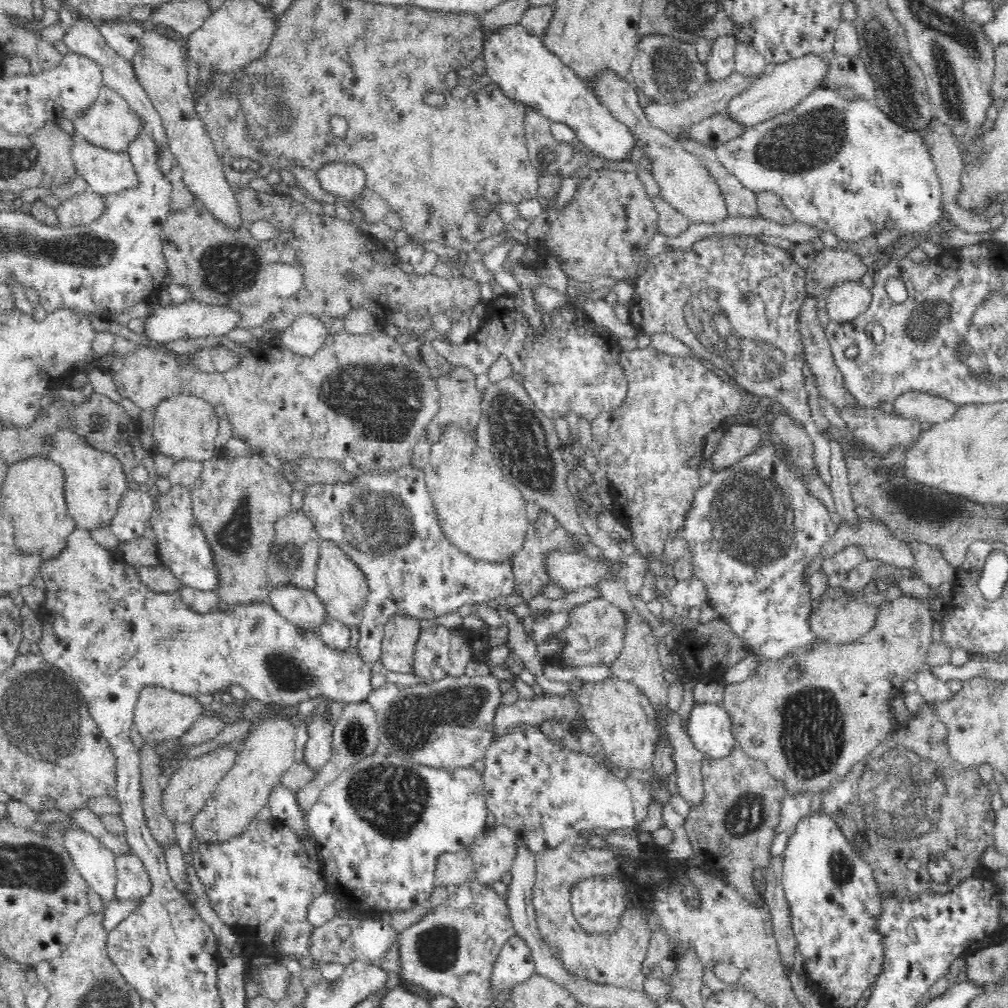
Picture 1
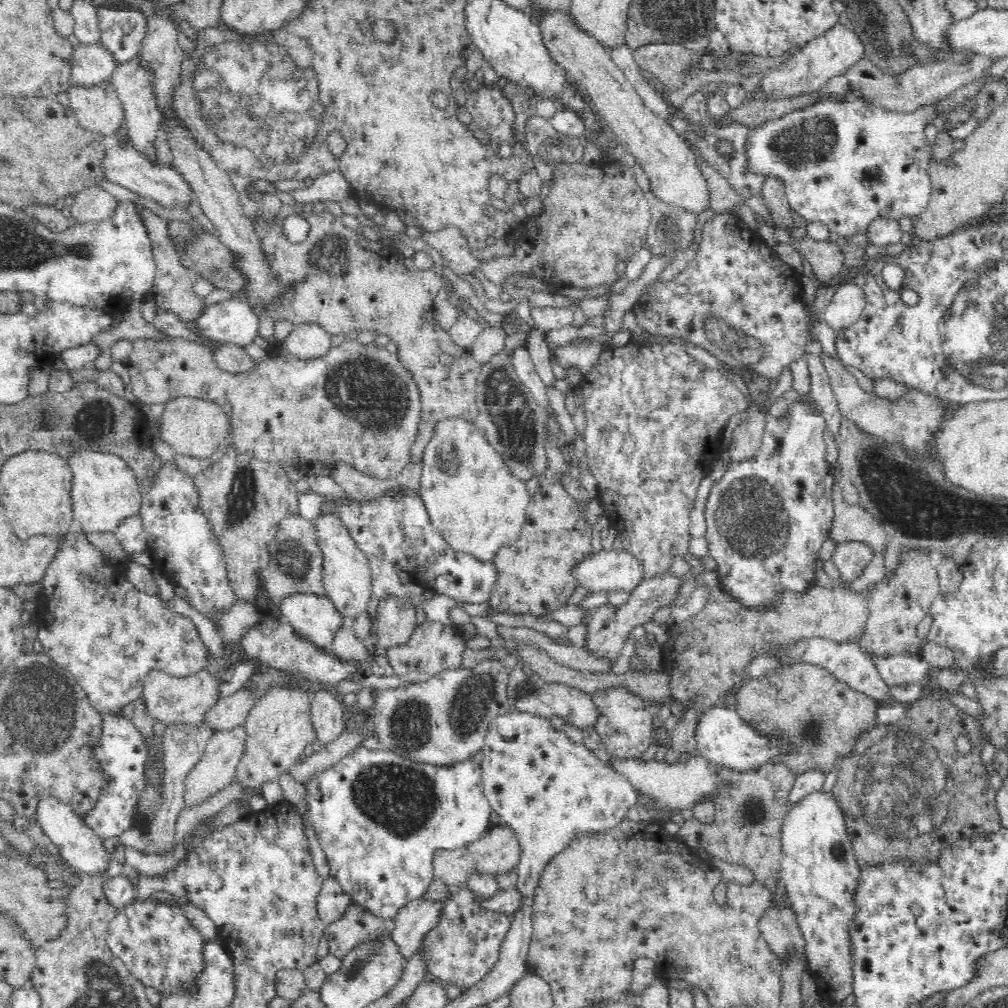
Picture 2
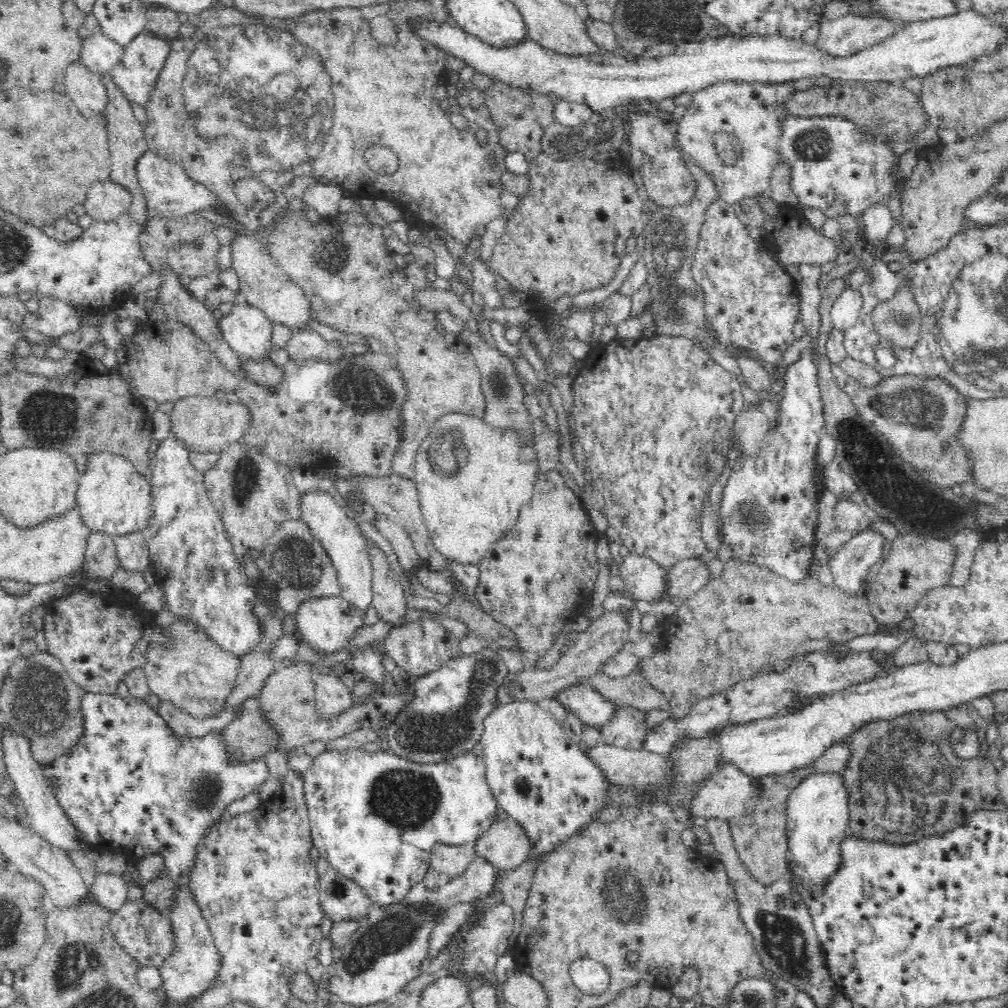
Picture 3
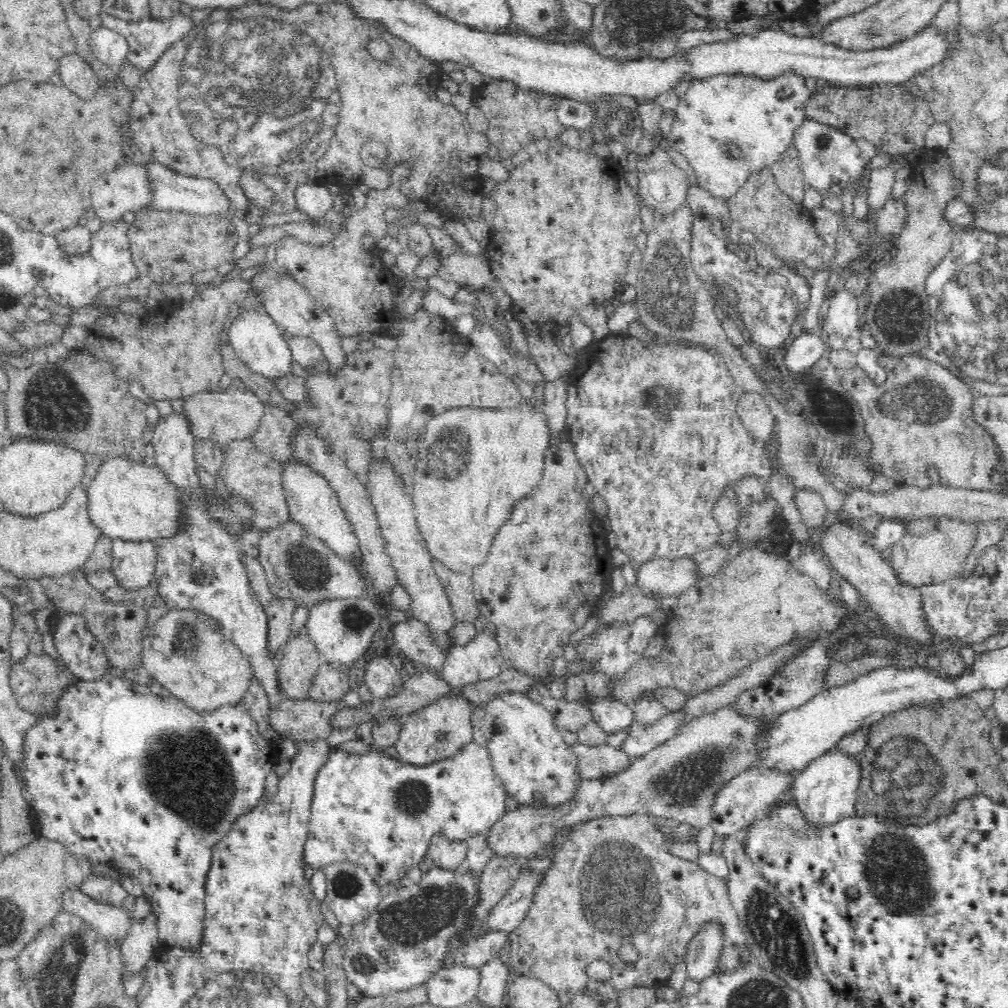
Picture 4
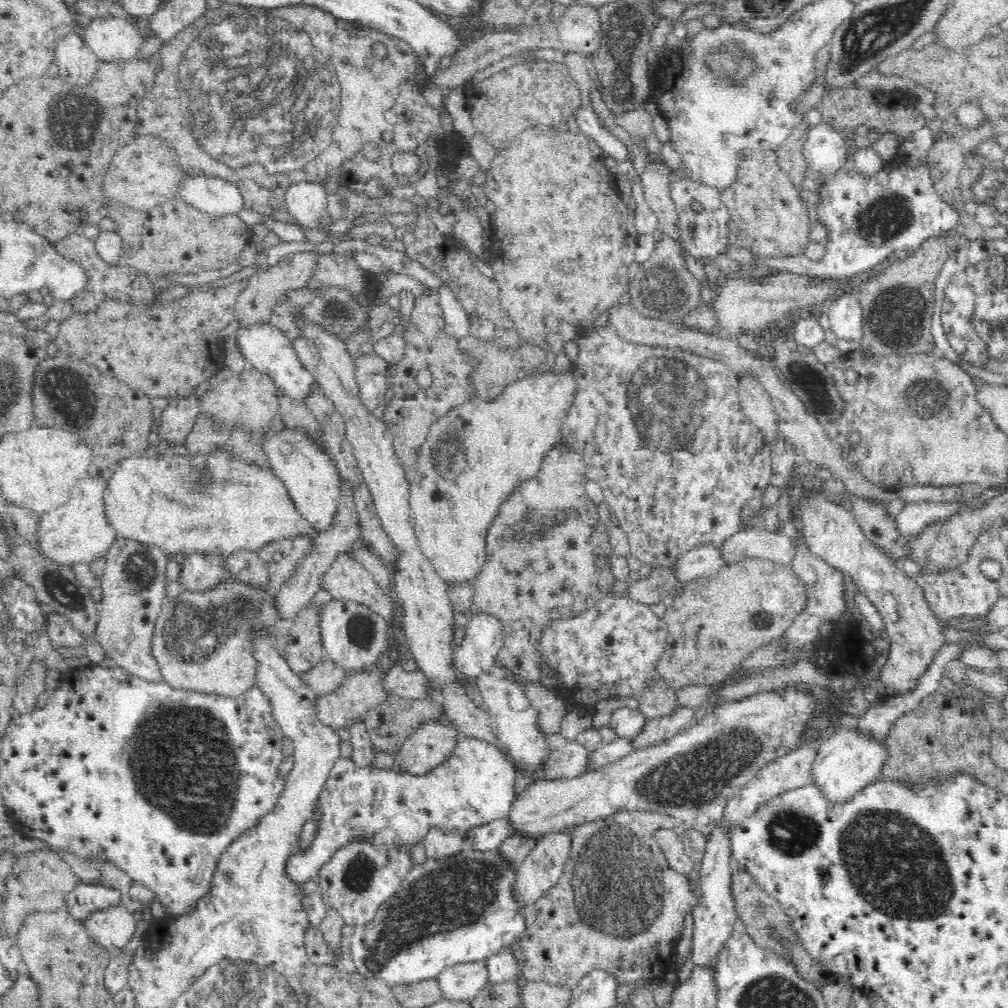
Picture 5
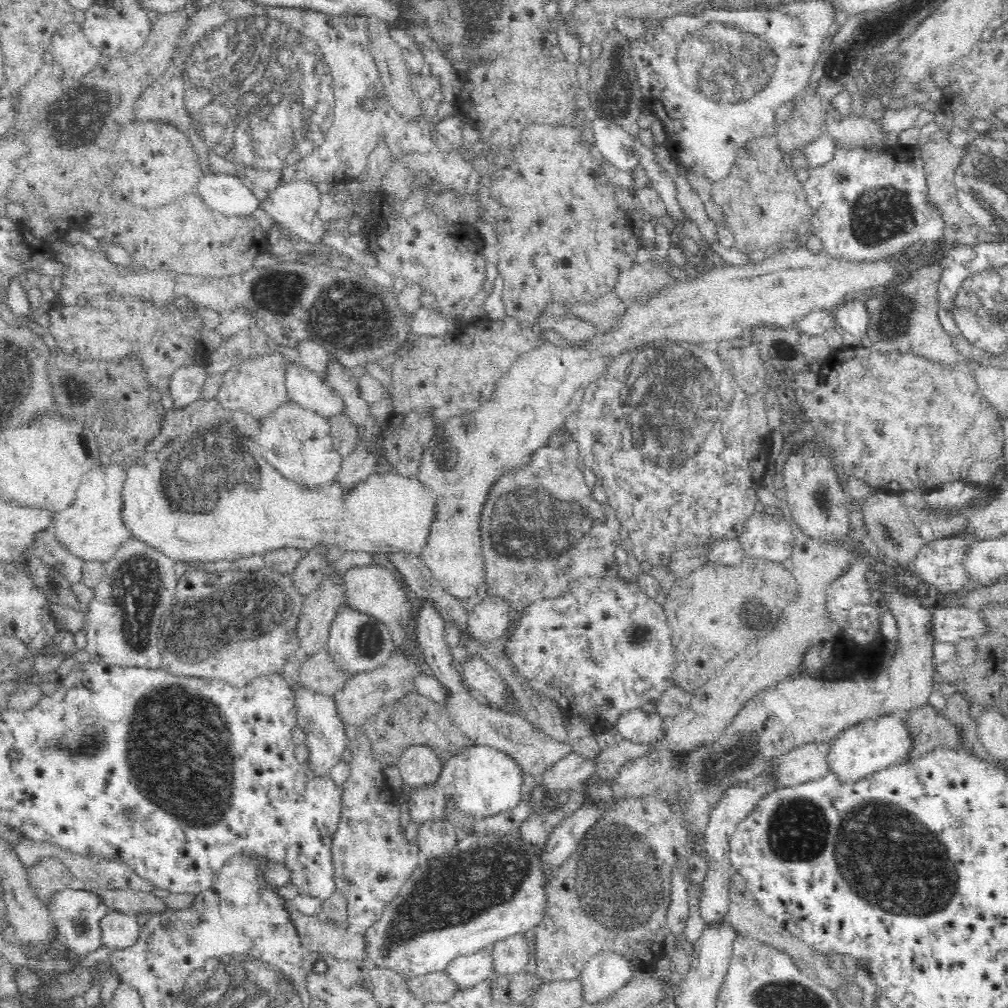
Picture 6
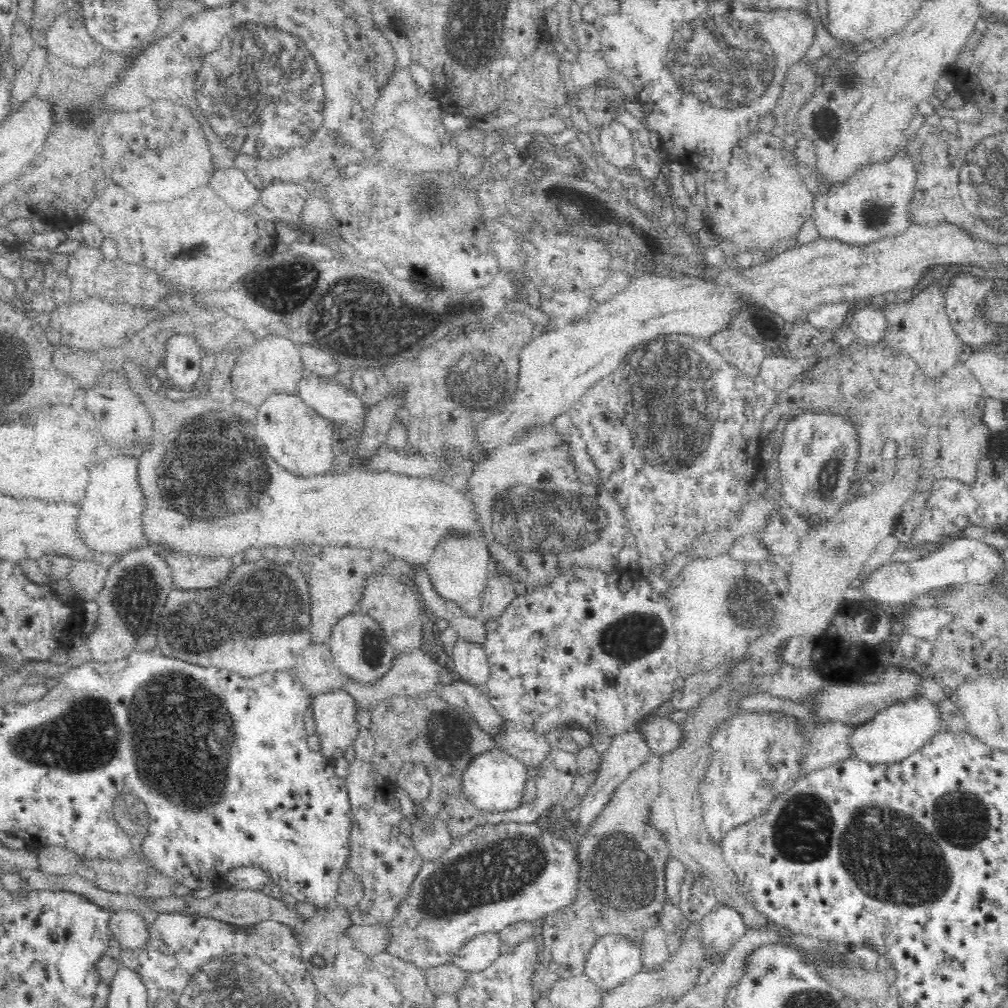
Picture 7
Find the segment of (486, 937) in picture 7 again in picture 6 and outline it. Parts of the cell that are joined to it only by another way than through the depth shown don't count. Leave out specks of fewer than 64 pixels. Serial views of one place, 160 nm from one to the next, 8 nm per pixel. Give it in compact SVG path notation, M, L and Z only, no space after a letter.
M480 949L469 955L457 956L450 962L446 972L460 983L460 988L466 988L490 977L494 970L492 953L490 950Z

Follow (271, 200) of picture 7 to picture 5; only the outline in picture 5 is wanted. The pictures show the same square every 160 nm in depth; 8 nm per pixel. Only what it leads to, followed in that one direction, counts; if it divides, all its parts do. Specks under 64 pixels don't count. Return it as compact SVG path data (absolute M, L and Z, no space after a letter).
M292 183L285 190L282 208L290 212L300 230L314 230L326 212L328 194L316 183Z

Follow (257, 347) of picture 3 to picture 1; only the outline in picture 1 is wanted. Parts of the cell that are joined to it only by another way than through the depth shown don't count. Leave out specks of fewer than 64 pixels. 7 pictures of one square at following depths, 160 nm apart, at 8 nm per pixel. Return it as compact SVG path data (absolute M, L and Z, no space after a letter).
M187 299L179 304L170 306L158 305L150 309L146 317L144 330L148 338L152 338L160 344L178 341L181 338L208 338L208 336L226 336L234 328L238 328L238 322L242 315L228 305L216 305L201 303L200 301Z

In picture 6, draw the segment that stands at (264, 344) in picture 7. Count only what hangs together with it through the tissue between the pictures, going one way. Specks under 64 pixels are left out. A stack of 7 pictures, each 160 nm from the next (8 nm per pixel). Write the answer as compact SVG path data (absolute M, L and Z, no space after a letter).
M276 350L246 358L244 362L236 364L232 370L228 370L222 376L221 386L217 390L217 399L224 408L231 409L232 414L236 408L244 408L245 412L257 412L254 416L266 416L277 406L291 400L286 388L289 361L284 356L284 352L276 352Z

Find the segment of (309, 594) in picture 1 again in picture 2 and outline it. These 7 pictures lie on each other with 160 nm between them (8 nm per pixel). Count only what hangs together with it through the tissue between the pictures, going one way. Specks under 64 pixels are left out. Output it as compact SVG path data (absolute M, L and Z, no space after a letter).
M291 595L281 602L280 612L281 618L294 628L296 635L327 650L346 622L346 616L324 595Z

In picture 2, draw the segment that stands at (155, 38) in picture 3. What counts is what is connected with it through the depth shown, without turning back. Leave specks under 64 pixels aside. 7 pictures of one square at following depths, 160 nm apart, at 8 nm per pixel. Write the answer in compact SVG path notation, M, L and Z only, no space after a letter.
M138 54L126 62L117 63L116 70L112 73L109 82L116 91L118 101L122 104L124 120L126 120L126 132L128 139L131 140L132 148L147 152L149 158L156 162L157 156L153 142L158 136L163 112L159 108L153 77L152 67L148 63L144 63Z

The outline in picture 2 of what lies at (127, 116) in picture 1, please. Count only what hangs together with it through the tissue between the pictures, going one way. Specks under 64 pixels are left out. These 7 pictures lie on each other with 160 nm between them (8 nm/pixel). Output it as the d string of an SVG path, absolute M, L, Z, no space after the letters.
M109 80L94 86L69 84L67 89L70 108L80 127L88 131L98 131L104 136L120 131L125 122L122 104Z

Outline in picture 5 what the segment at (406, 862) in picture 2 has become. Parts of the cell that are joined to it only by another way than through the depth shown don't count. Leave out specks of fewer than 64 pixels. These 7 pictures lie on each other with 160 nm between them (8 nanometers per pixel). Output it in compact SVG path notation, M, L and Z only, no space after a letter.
M478 737L458 740L447 761L424 776L412 776L399 768L358 768L352 759L340 758L332 767L317 800L324 811L317 840L312 849L294 852L286 859L285 876L298 884L304 884L310 879L317 880L319 870L329 861L333 852L340 846L346 846L352 837L368 835L375 844L413 847L421 842L430 827L438 827L444 831L459 831L465 835L471 826L508 817L516 800L516 772L517 767L512 761L492 743Z

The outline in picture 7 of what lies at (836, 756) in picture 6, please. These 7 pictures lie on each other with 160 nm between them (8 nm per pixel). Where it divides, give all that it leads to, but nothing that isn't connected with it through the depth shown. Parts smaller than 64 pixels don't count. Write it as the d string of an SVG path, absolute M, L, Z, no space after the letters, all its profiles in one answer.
M927 690L914 698L880 710L874 718L858 725L854 730L850 738L854 755L870 763L896 763L921 750L944 724L938 699Z

